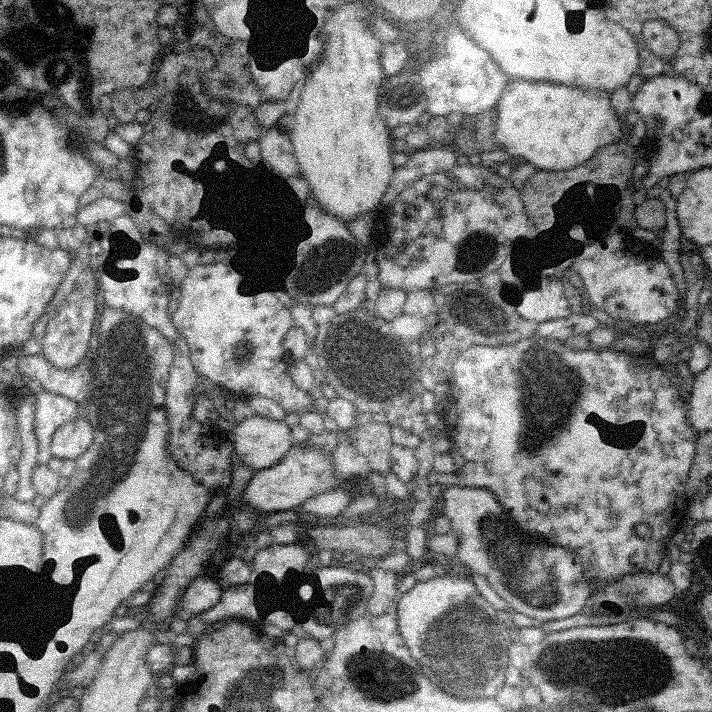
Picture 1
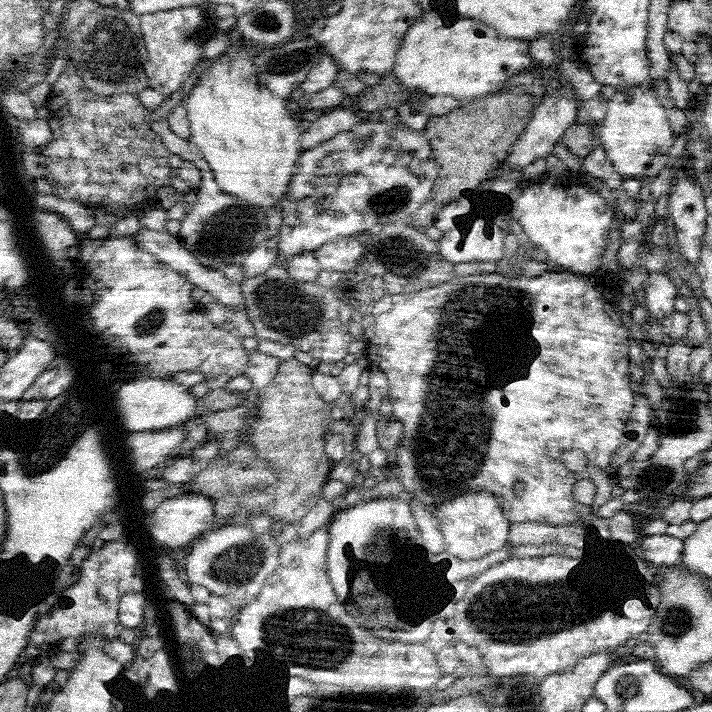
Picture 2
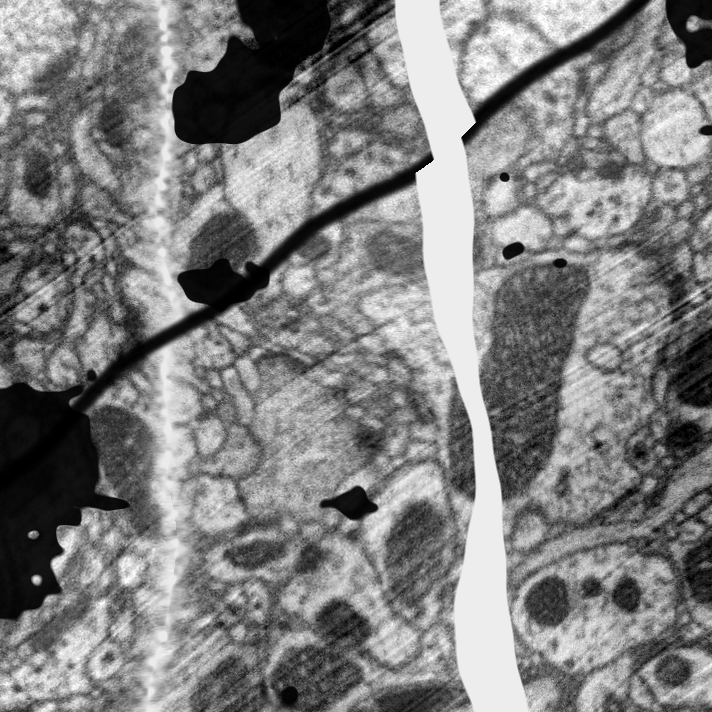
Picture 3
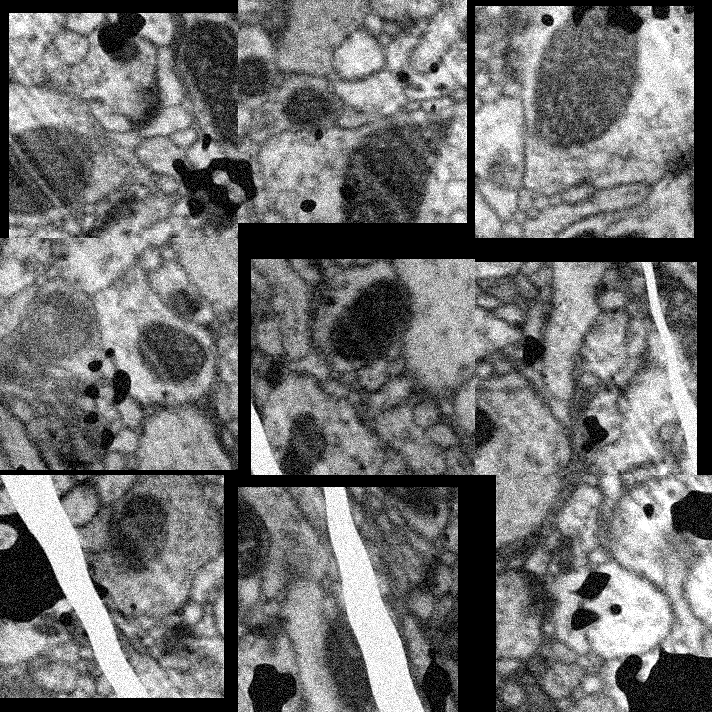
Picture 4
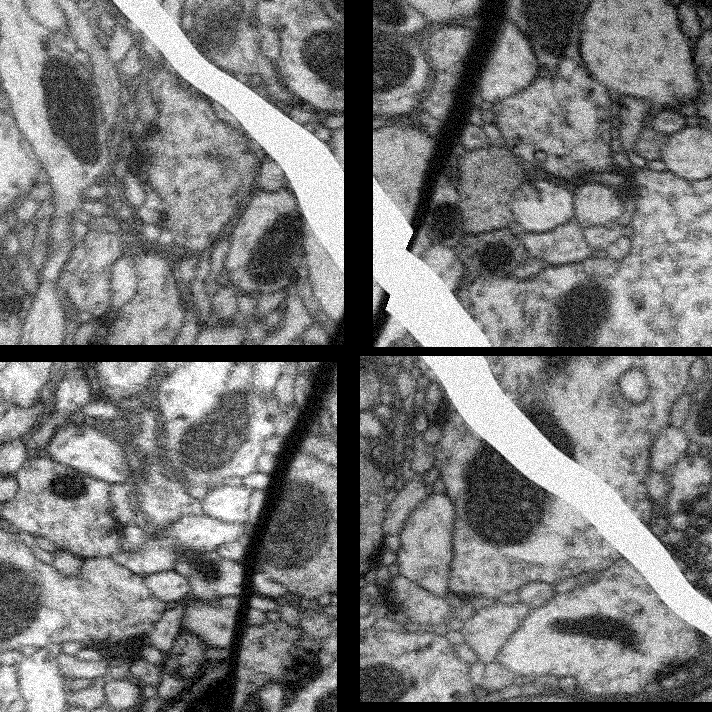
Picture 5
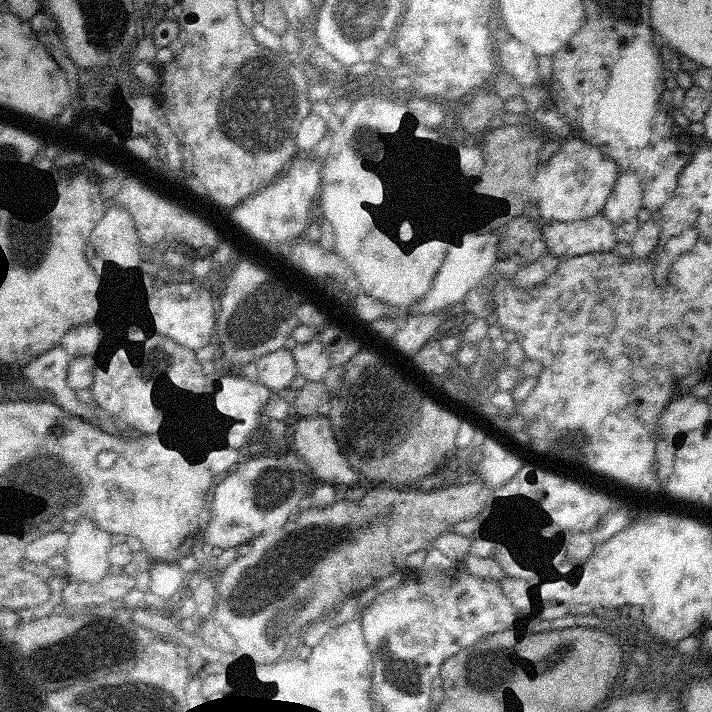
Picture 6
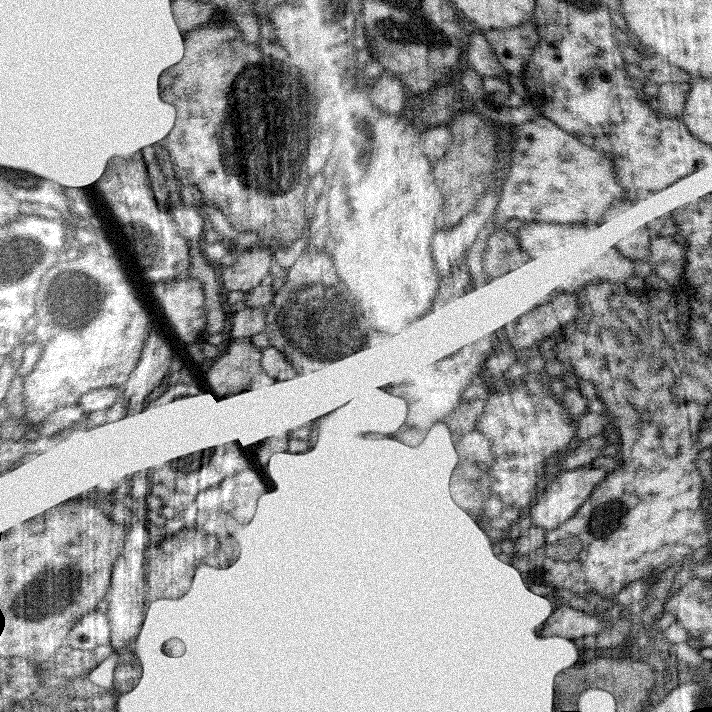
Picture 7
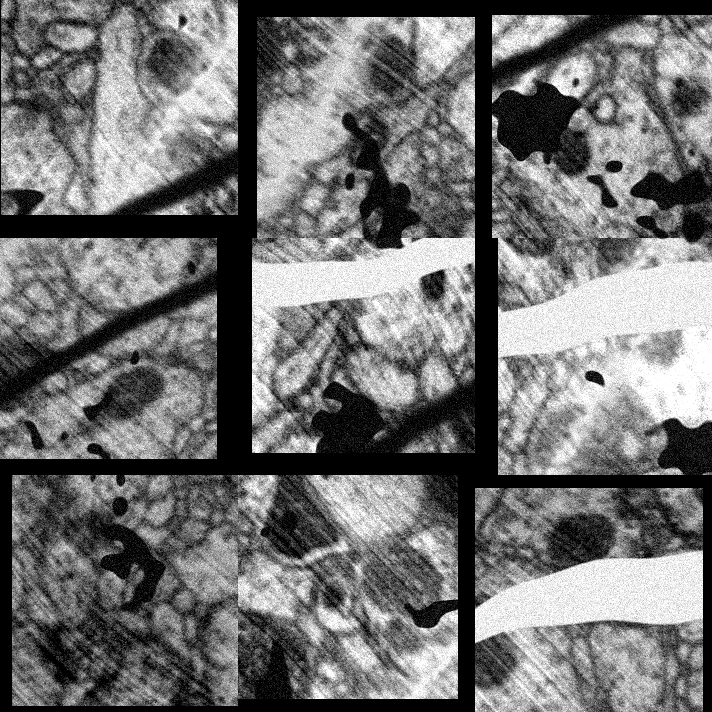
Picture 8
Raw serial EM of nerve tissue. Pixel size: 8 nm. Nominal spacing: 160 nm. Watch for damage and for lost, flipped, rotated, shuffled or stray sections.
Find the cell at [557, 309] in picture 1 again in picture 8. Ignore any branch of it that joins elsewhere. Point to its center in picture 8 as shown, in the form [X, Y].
[386, 387]

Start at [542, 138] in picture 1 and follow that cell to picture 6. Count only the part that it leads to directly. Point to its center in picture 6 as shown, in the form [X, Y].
[541, 3]

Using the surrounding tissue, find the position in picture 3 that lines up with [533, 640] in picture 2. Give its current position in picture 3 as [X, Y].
[576, 624]

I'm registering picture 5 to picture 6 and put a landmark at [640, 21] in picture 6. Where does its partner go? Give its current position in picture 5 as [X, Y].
[579, 68]

